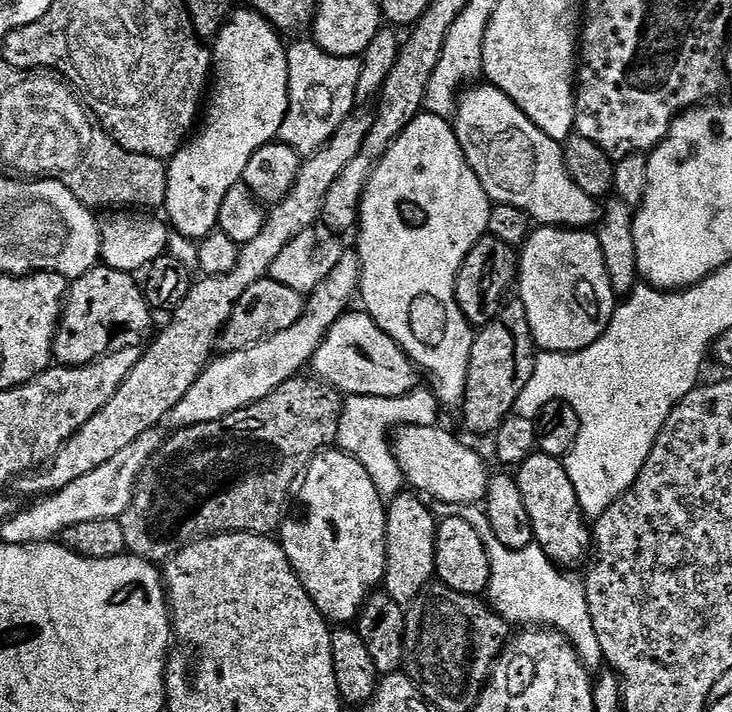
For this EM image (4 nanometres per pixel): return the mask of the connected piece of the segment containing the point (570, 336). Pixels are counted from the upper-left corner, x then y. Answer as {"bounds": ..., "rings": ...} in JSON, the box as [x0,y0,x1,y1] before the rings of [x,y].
{"bounds":[518,226,618,352],"rings":[[[540,226],[518,252],[518,298],[526,310],[537,349],[546,352],[586,350],[610,326],[618,297],[606,274],[600,237],[592,230]]]}

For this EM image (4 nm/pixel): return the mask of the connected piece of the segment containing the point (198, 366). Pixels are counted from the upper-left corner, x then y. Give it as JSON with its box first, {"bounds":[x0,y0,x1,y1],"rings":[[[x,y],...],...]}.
{"bounds":[15,116,372,498],"rings":[[[348,116],[338,126],[336,133],[318,149],[315,154],[307,157],[300,165],[300,173],[290,190],[290,194],[281,204],[271,205],[270,211],[264,217],[264,229],[254,242],[243,245],[240,249],[238,266],[230,270],[230,274],[221,276],[204,276],[193,283],[192,289],[186,294],[186,298],[177,308],[172,309],[168,325],[160,332],[160,337],[147,349],[143,349],[140,361],[126,374],[122,386],[58,450],[55,458],[48,461],[47,465],[37,471],[27,473],[15,481],[17,488],[24,496],[30,498],[45,498],[54,492],[66,490],[70,482],[77,478],[86,478],[90,470],[98,470],[105,462],[110,462],[121,450],[126,450],[130,442],[134,442],[142,434],[153,431],[156,424],[164,424],[169,414],[186,398],[186,390],[198,382],[198,378],[208,367],[218,348],[220,332],[224,329],[224,323],[230,318],[234,306],[238,306],[238,298],[254,286],[254,282],[265,279],[268,276],[270,266],[278,259],[278,254],[298,238],[298,234],[309,231],[312,223],[321,219],[326,194],[334,186],[342,170],[346,170],[354,158],[362,150],[362,144],[366,142],[366,136],[372,126],[372,116]]]}

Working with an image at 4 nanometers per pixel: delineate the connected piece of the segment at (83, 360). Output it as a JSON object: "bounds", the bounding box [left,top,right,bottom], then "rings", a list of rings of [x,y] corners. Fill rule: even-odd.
{"bounds":[52,266,154,368],"rings":[[[107,266],[91,268],[71,281],[52,347],[55,363],[65,368],[93,364],[108,355],[113,347],[112,339],[119,334],[120,328],[128,332],[150,331],[152,315],[154,312],[144,296],[141,281],[133,273]]]}

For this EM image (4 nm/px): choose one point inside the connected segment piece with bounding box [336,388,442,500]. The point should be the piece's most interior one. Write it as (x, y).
(365, 423)

